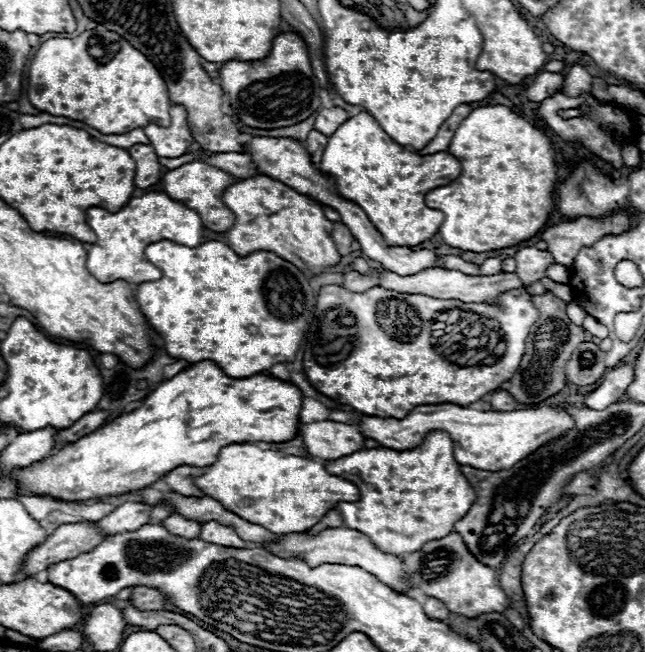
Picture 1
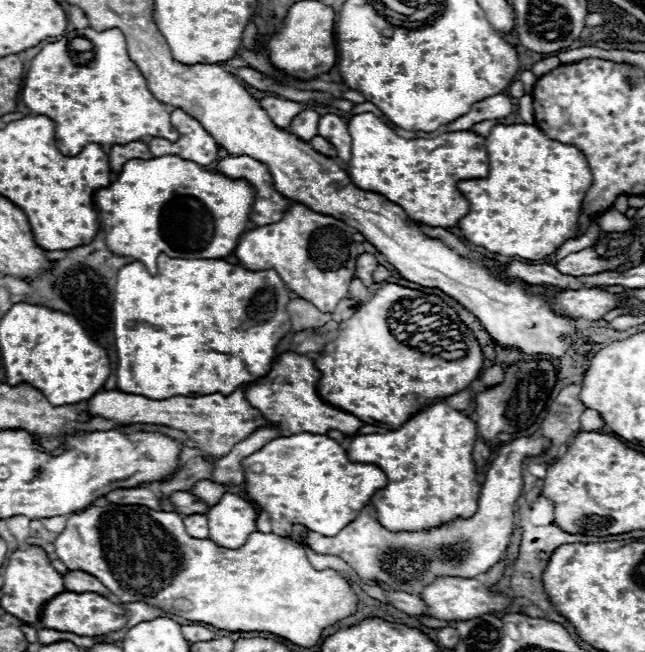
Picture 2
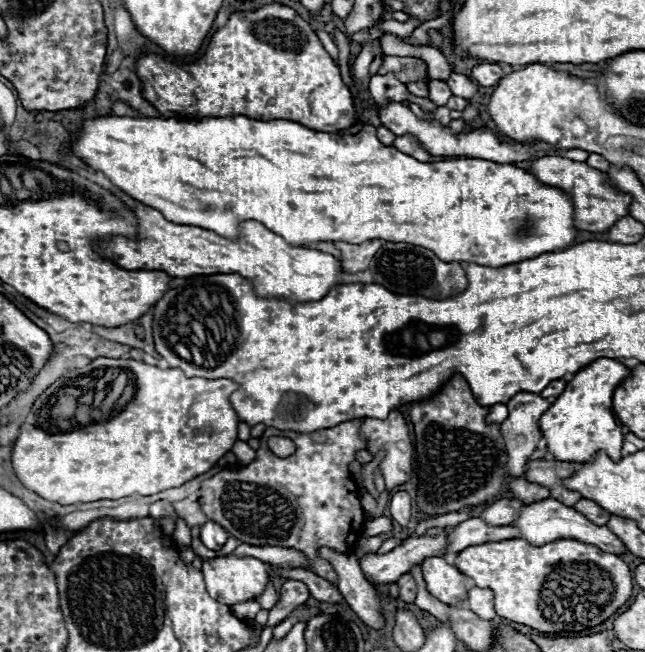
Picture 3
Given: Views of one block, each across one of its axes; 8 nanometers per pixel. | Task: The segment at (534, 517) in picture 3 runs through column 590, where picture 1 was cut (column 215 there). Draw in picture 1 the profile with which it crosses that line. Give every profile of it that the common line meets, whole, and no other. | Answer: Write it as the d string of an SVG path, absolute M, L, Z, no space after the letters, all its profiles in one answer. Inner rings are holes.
M218 522L202 524L200 538L210 544L218 544L226 548L252 548L254 546L252 542L244 542L234 530L228 530L228 526L220 526Z

